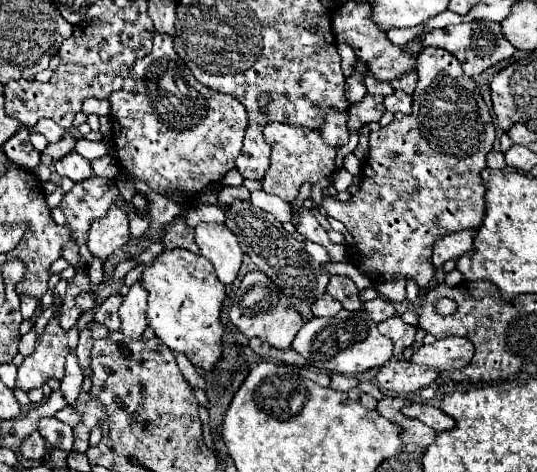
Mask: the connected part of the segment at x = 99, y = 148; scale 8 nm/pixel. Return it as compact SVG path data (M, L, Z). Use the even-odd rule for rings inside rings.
M78 139L76 141L76 151L80 155L84 155L88 161L92 161L96 157L104 157L108 153L104 143L92 143L92 141L86 141L86 139Z

